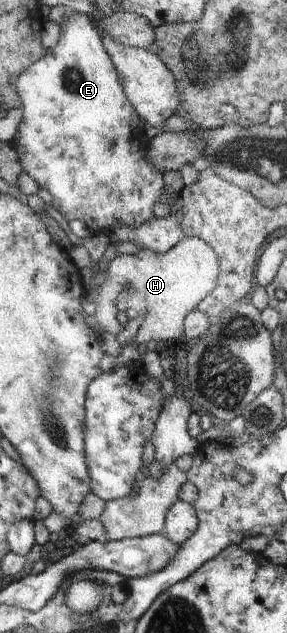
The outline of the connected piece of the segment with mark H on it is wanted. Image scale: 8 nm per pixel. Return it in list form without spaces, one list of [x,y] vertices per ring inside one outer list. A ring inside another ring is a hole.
[[[185,235],[173,249],[162,254],[145,247],[140,247],[138,254],[120,253],[109,263],[109,267],[105,267],[105,281],[98,290],[100,297],[96,318],[101,331],[114,336],[118,333],[126,335],[130,331],[137,344],[149,343],[153,339],[163,345],[168,344],[170,339],[179,339],[183,335],[183,319],[215,289],[220,270],[217,252],[206,240],[197,236]]]

